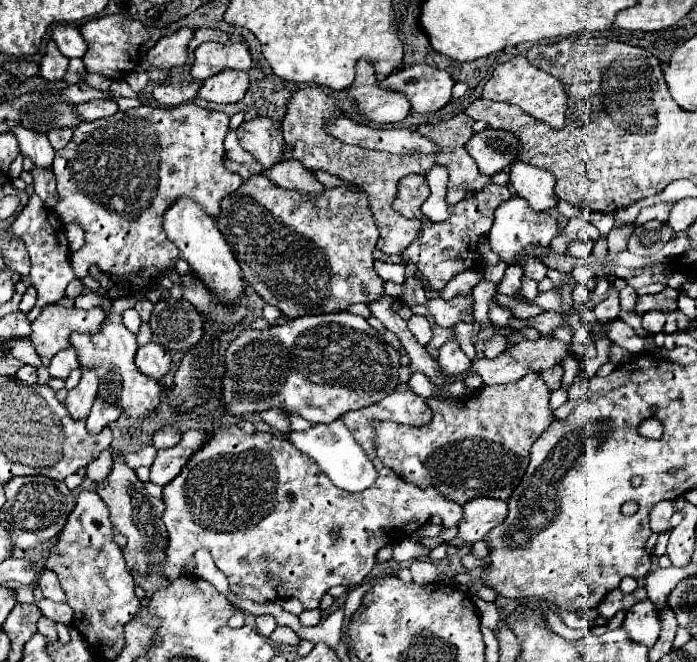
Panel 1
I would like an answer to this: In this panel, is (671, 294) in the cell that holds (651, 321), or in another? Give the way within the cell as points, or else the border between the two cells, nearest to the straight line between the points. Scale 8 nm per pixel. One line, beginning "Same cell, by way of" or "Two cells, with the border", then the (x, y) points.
Two cells, with the border (641, 314), (650, 310), (659, 310), (666, 313)

